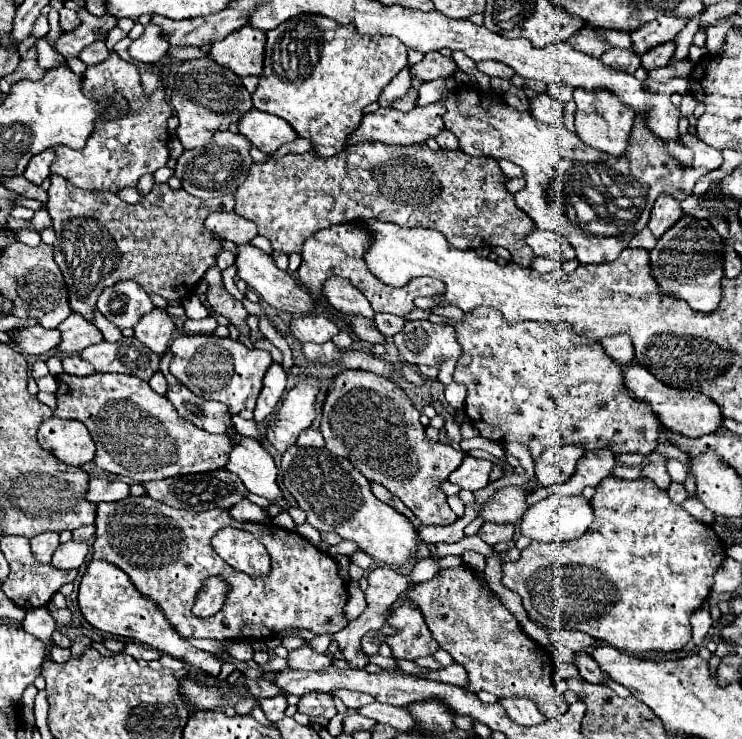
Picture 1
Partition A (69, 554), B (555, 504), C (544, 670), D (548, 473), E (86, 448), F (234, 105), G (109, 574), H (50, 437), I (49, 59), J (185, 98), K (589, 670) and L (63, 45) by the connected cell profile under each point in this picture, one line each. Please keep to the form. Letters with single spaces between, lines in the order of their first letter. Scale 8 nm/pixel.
A
B
C
D
E H
F J
G
I
K
L

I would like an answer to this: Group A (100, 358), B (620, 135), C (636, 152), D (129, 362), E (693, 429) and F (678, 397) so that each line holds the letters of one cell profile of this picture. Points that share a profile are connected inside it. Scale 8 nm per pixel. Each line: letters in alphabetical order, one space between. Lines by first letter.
A D
B
C
E F

